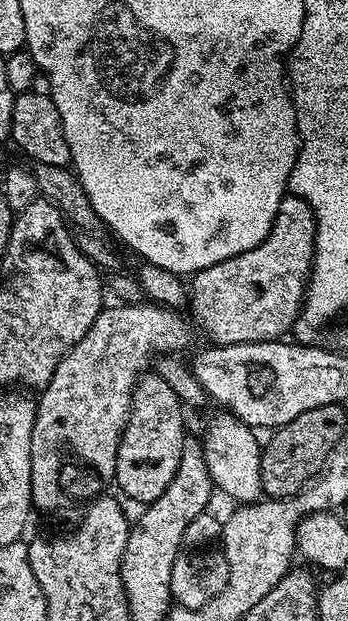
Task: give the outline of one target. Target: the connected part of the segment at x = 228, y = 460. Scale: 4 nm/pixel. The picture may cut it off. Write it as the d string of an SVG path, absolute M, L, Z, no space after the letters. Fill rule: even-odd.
M221 410L218 416L209 420L205 428L204 460L211 474L214 487L235 500L237 504L253 504L262 499L261 450L262 441L257 441L258 433L244 424L238 416Z

